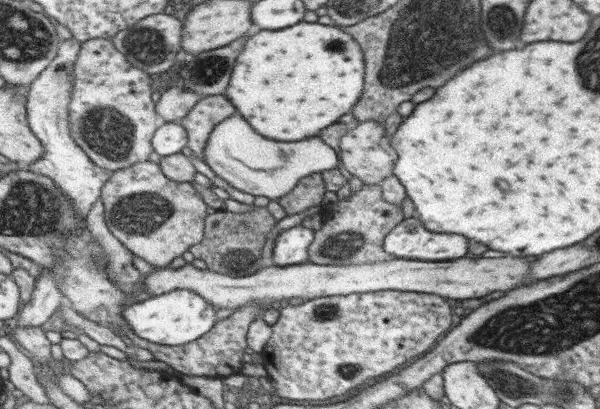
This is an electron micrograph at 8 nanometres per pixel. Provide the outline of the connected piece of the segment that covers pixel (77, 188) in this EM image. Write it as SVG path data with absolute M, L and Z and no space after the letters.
M76 39L62 41L58 48L58 57L30 85L27 96L27 111L31 129L44 143L45 153L40 162L30 165L30 170L36 174L52 178L53 181L68 195L74 203L79 216L86 220L94 204L101 198L104 185L110 180L113 171L99 167L88 153L76 142L71 133L69 117L71 92L75 87L76 61L80 57L83 43Z

